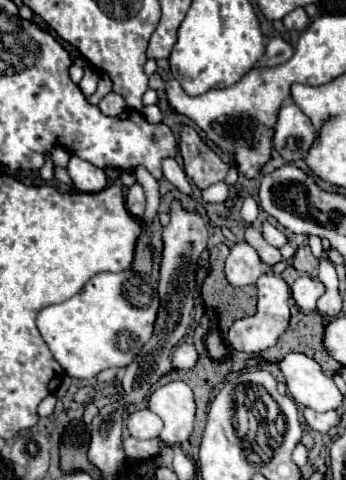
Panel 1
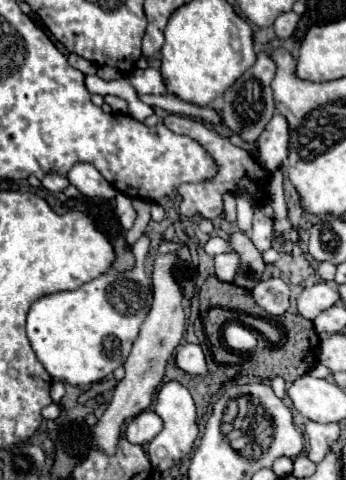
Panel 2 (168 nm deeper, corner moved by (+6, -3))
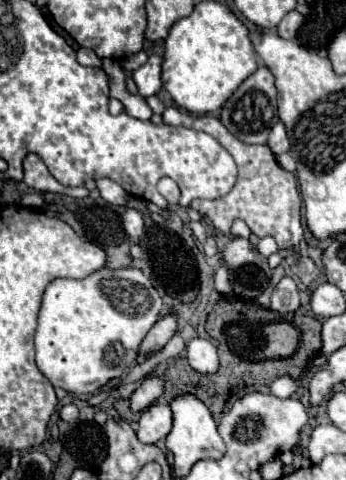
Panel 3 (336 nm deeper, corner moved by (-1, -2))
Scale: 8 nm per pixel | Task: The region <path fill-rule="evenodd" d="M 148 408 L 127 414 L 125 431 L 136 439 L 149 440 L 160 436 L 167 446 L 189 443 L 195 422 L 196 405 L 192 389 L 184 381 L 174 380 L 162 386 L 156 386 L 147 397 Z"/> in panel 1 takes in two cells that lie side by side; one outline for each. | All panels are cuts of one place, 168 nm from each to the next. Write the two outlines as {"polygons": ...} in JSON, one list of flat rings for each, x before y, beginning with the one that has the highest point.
{"polygons":[[[174,380,156,386,147,397,148,409,163,421,160,438,167,446,189,443,195,422,196,405,192,389,184,381]],[[148,408,136,410,134,413,127,414,125,418,126,433,136,439,155,439,160,435,162,428,162,419]]]}

